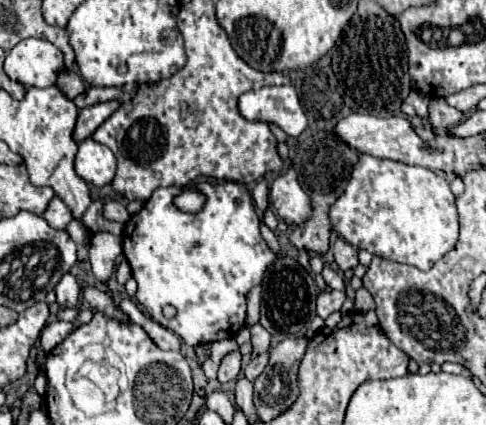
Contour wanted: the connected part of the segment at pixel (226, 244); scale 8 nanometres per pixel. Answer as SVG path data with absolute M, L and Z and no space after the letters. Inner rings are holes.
M236 182L224 184L198 184L202 194L206 194L206 206L198 214L180 212L172 198L174 186L158 188L144 208L134 214L124 224L124 256L130 262L132 276L138 282L136 300L150 312L150 316L160 322L164 328L174 330L188 346L198 346L204 342L234 338L246 320L246 294L252 286L260 284L262 274L276 254L268 248L260 236L258 216L252 206L250 194ZM172 304L178 314L172 320L166 320L162 308Z

